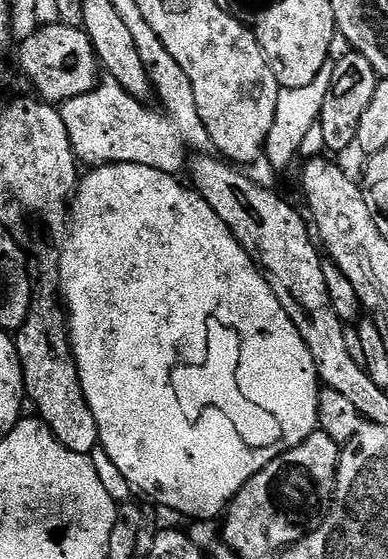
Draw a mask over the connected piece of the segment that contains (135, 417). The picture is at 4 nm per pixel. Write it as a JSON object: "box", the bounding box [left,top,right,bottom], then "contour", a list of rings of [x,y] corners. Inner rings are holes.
{"box":[62,163,320,520],"contour":[[[106,163],[103,167],[95,167],[87,170],[87,172],[87,175],[85,172],[81,176],[78,189],[74,192],[70,209],[72,226],[68,231],[66,246],[62,248],[62,297],[70,320],[70,347],[74,350],[74,360],[78,366],[80,385],[84,389],[88,409],[92,409],[92,417],[96,417],[99,444],[108,453],[108,457],[112,457],[116,469],[120,469],[120,473],[124,473],[124,477],[135,492],[143,491],[144,494],[151,495],[152,498],[150,499],[155,504],[161,505],[160,503],[163,503],[164,506],[171,507],[172,510],[179,511],[182,515],[187,515],[187,520],[217,520],[229,507],[230,502],[240,493],[243,485],[253,475],[260,473],[260,469],[264,469],[264,465],[268,465],[285,451],[296,449],[296,445],[304,442],[313,431],[319,430],[318,393],[320,380],[316,365],[312,361],[312,353],[308,353],[308,345],[304,341],[304,337],[300,337],[300,329],[296,329],[296,325],[292,325],[292,317],[288,317],[284,305],[280,305],[280,301],[276,301],[276,293],[272,293],[268,281],[262,276],[262,270],[254,264],[254,258],[242,248],[240,241],[236,241],[236,237],[230,232],[228,225],[224,225],[224,221],[220,221],[220,217],[216,217],[212,205],[208,205],[208,201],[204,201],[204,197],[200,197],[193,186],[187,185],[185,182],[182,184],[181,178],[164,173],[160,169],[148,169],[148,165]]]}

